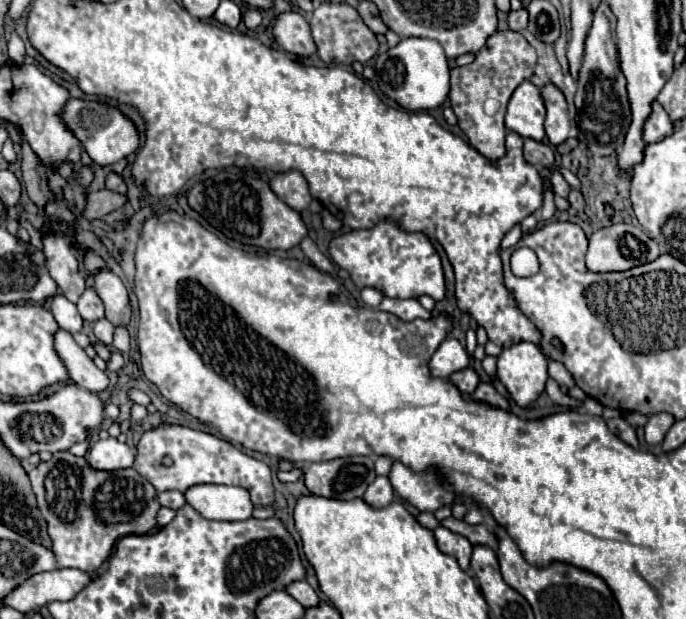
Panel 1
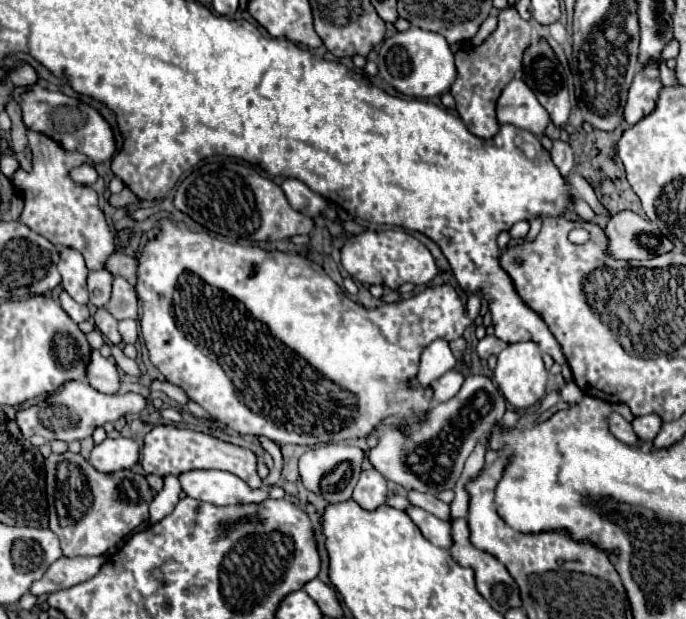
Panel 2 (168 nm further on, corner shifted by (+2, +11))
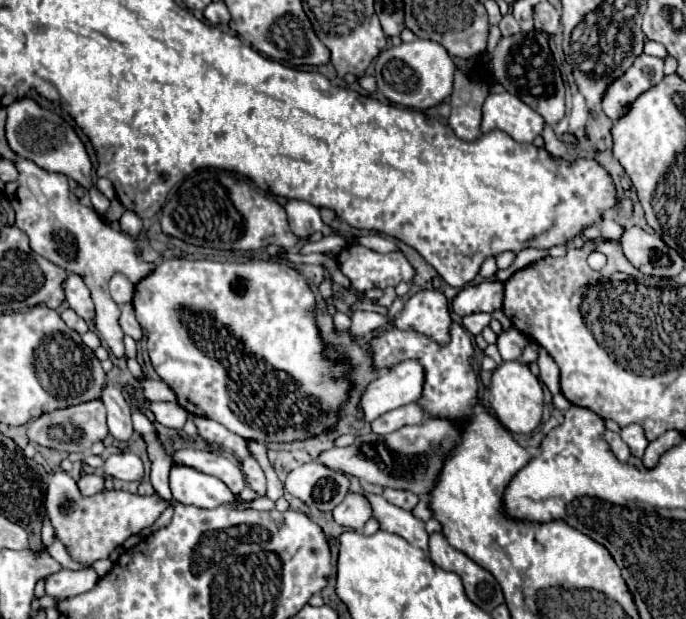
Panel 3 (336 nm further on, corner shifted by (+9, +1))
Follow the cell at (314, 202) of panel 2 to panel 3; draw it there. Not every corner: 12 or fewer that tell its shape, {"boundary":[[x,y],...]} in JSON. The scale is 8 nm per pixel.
{"boundary":[[291,199],[285,205],[291,231],[303,241],[315,231],[334,231],[323,225],[319,209]]}

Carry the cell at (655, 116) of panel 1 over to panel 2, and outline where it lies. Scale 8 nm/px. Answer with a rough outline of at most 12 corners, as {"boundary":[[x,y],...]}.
{"boundary":[[658,67],[636,73],[624,107],[628,125],[656,107],[662,89]]}

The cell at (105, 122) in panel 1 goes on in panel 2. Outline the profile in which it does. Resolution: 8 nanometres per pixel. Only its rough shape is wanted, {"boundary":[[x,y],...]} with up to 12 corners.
{"boundary":[[40,85],[16,87],[26,127],[94,163],[116,153],[92,105]]}

